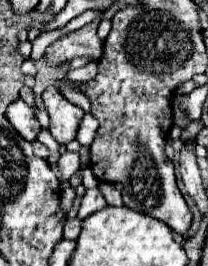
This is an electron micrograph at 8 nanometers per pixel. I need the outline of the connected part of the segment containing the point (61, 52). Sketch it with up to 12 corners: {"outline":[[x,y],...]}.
{"outline":[[101,16],[49,44],[45,60],[59,68],[77,56],[103,54]]}

